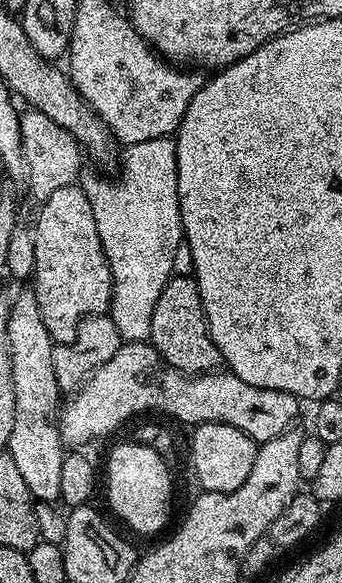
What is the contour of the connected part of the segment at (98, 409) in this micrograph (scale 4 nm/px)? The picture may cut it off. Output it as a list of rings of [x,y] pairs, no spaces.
[[[130,341],[63,402],[60,410],[60,439],[68,447],[84,447],[95,437],[112,433],[123,421],[144,413],[147,409],[161,409],[187,427],[217,421],[238,427],[250,439],[263,443],[282,435],[297,424],[302,402],[299,397],[254,387],[238,379],[230,371],[213,371],[199,375],[179,373],[164,364],[164,359],[151,343]]]

